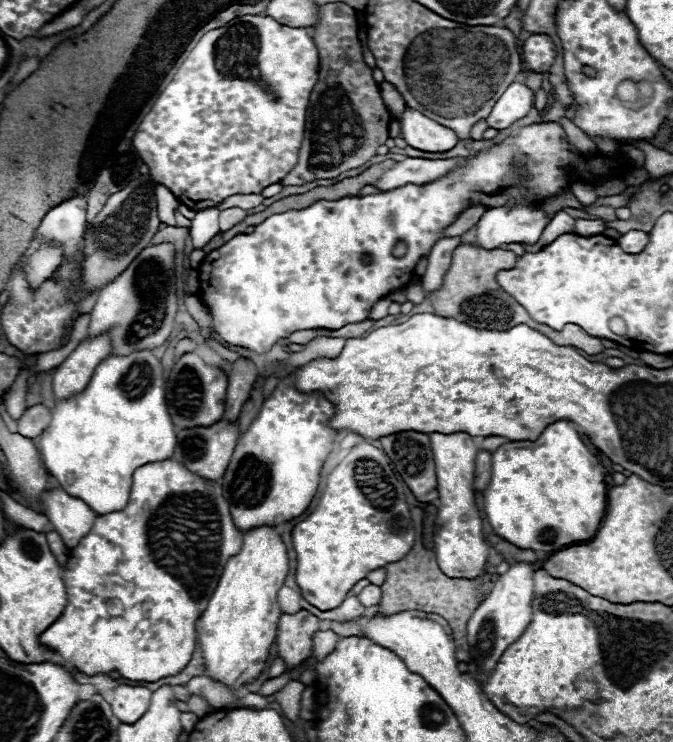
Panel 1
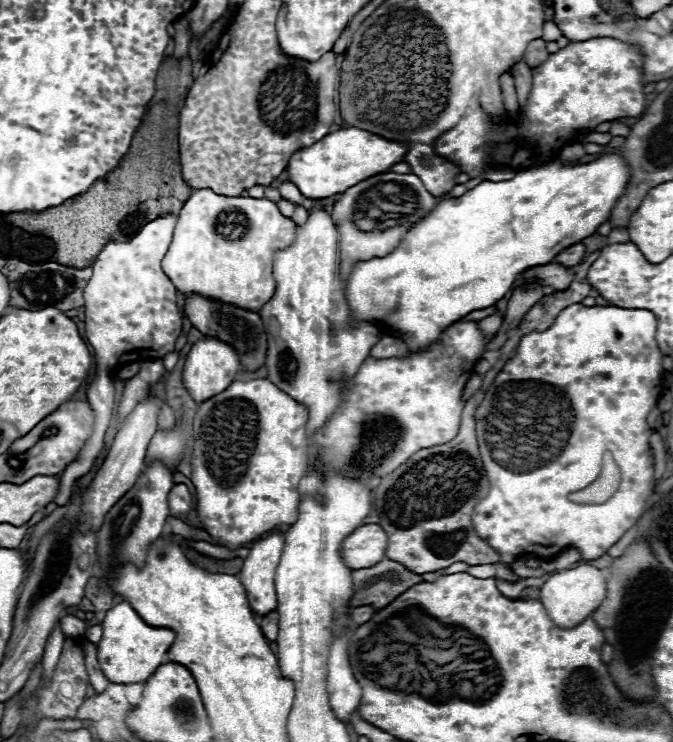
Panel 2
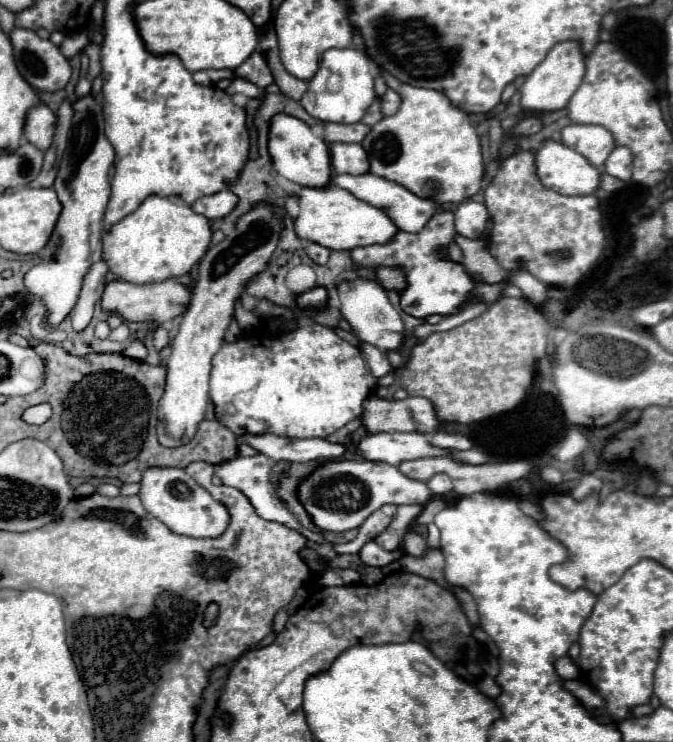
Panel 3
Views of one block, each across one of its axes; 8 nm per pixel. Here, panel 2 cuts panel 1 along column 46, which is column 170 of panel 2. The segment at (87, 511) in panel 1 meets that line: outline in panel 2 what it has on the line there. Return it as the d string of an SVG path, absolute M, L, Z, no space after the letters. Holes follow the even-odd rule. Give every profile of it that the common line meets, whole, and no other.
M174 484L170 496L168 496L170 516L172 518L186 518L192 510L192 494L186 484Z

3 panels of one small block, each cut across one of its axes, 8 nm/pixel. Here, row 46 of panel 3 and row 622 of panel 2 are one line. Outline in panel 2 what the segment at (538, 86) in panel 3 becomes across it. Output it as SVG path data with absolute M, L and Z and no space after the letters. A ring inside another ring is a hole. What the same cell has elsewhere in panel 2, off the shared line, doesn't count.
M588 564L556 572L540 588L540 602L544 604L550 620L558 628L574 628L580 622L584 622L600 606L604 596L606 596L606 574Z

